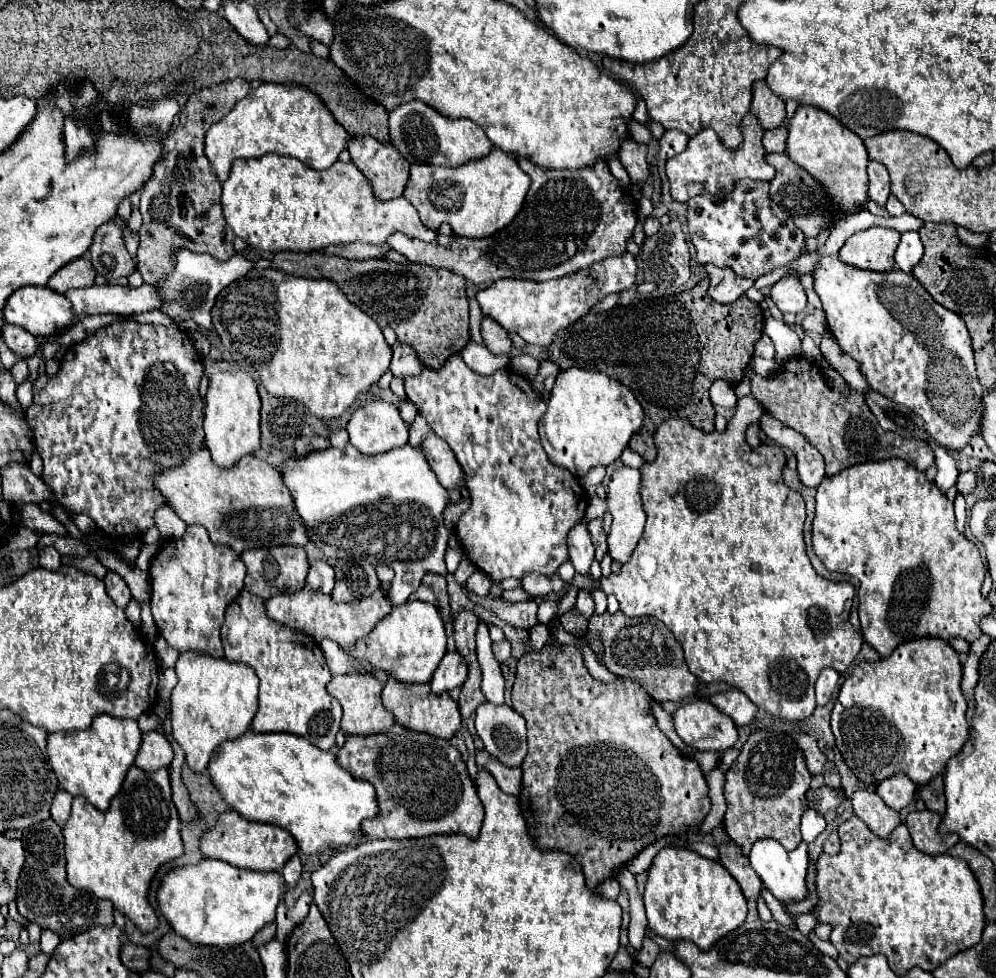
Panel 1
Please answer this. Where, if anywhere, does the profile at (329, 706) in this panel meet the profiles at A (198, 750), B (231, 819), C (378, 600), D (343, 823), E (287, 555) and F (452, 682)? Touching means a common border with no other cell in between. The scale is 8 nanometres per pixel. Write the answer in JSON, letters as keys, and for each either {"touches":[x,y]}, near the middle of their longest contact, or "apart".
{"A":{"touches":[258,684]},"B":"apart","C":{"touches":[288,625]},"D":{"touches":[296,735]},"E":{"touches":[254,594]},"F":"apart"}

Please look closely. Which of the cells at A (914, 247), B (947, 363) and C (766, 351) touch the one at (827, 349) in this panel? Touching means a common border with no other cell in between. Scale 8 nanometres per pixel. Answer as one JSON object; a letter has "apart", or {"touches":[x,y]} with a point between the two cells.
{"A":"apart","B":{"touches":[850,357]},"C":"apart"}

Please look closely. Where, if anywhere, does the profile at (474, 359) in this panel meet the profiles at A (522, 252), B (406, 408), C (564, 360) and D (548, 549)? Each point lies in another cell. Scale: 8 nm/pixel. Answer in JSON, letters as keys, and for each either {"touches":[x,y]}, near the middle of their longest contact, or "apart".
{"A":"apart","B":"apart","C":"apart","D":{"touches":[478,372]}}

